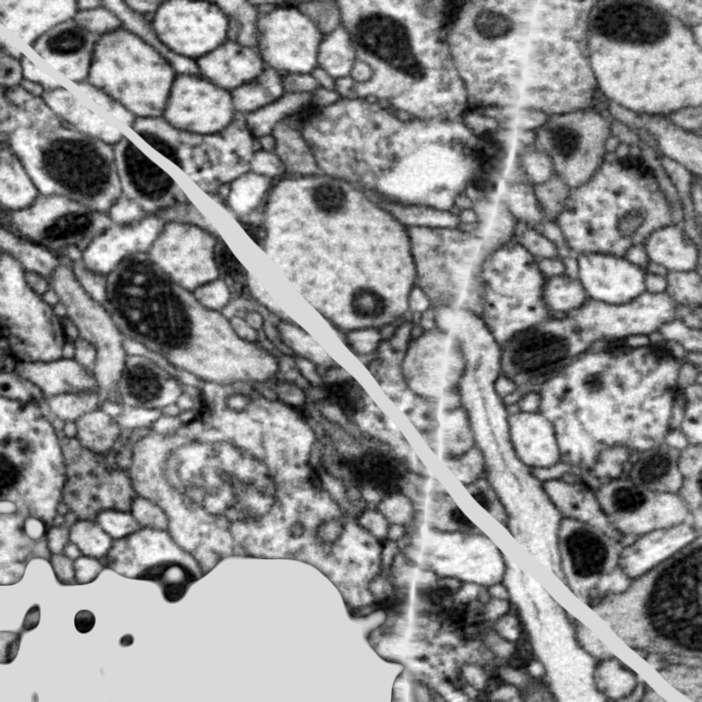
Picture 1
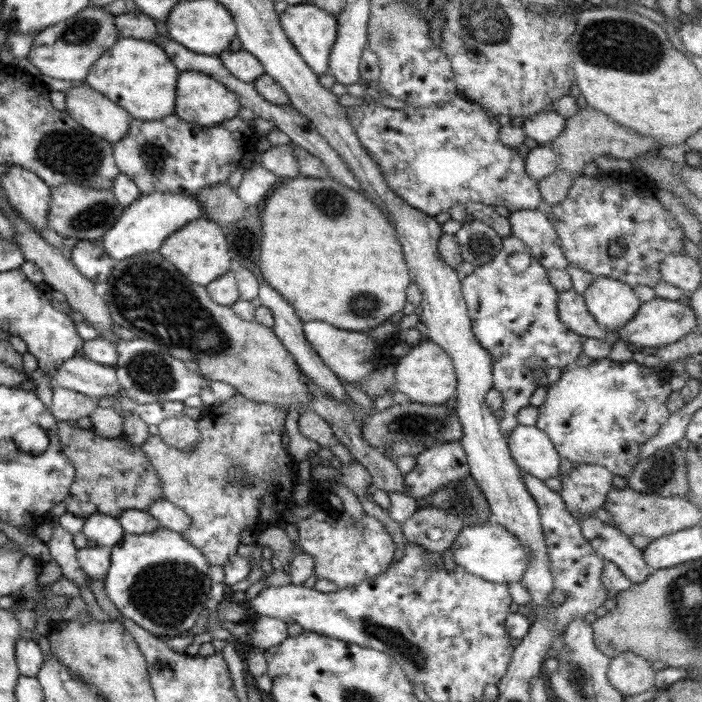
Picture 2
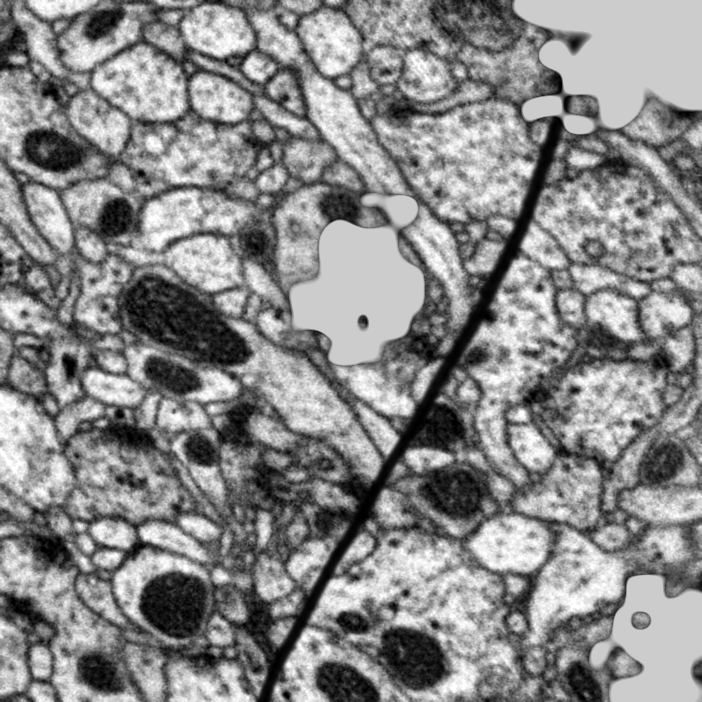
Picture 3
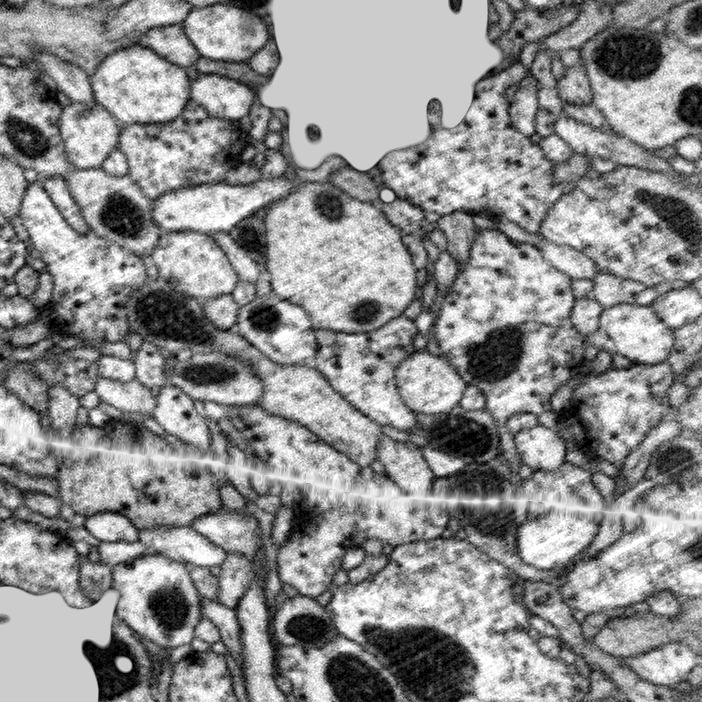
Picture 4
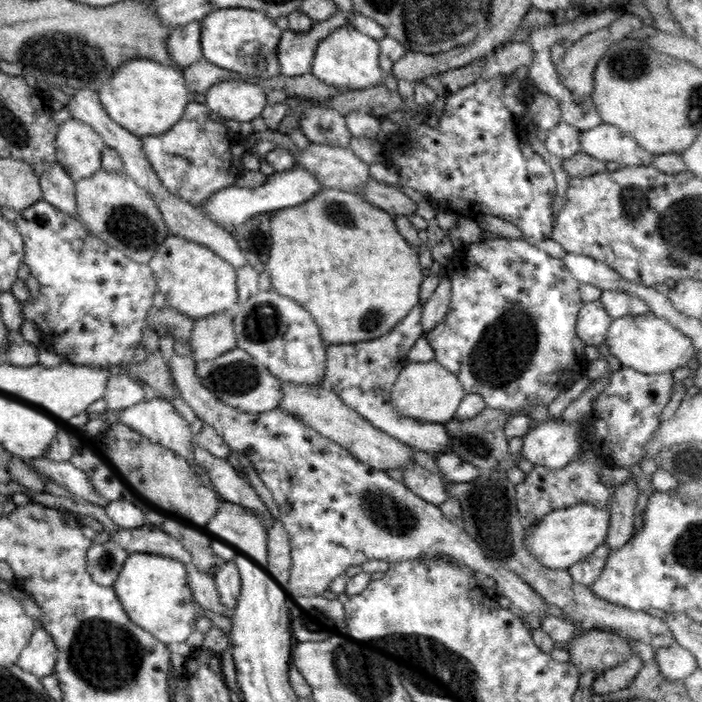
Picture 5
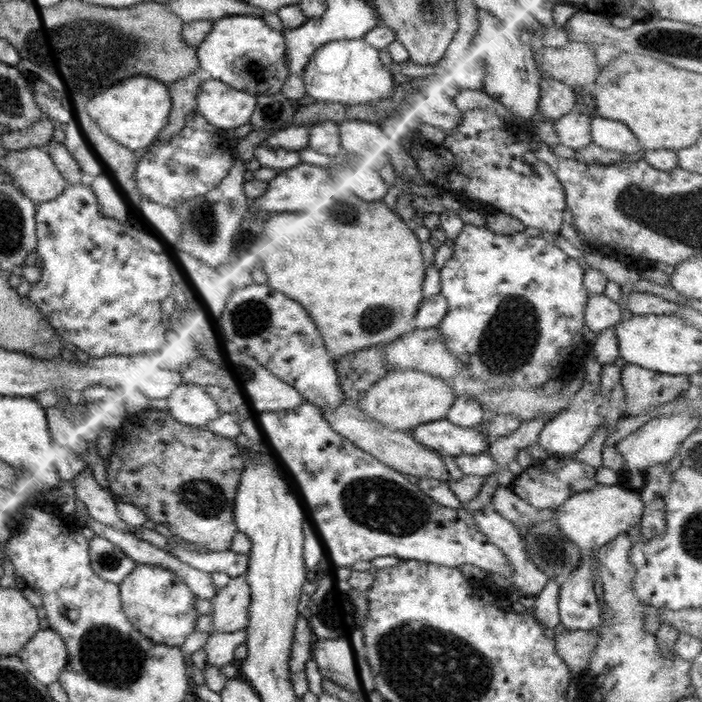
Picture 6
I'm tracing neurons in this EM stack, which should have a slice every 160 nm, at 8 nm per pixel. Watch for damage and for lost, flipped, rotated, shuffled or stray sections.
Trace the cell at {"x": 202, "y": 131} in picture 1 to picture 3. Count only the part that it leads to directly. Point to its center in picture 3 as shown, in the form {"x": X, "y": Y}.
{"x": 215, "y": 99}

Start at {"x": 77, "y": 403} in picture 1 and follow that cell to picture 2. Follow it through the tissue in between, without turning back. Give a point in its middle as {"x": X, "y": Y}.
{"x": 66, "y": 406}

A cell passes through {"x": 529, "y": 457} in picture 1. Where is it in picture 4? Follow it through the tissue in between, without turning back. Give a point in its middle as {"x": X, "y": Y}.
{"x": 540, "y": 450}

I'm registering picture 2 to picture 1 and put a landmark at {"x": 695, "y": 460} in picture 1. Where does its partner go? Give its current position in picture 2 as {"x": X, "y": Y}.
{"x": 687, "y": 473}

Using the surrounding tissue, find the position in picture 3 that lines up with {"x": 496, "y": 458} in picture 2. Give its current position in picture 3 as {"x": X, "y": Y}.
{"x": 484, "y": 452}

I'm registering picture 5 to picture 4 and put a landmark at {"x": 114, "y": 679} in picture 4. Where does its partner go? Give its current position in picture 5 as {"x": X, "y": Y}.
{"x": 116, "y": 672}

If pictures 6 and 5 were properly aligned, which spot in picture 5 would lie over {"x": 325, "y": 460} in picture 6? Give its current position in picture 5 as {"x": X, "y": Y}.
{"x": 330, "y": 464}

